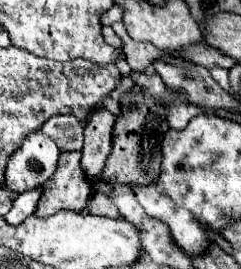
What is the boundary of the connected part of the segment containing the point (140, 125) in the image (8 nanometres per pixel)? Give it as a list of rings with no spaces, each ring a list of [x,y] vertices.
[[[134,84],[132,90],[124,92],[120,100],[120,114],[116,116],[116,126],[114,126],[114,152],[106,158],[106,164],[96,178],[88,178],[94,192],[86,204],[86,210],[96,216],[108,216],[108,218],[120,218],[120,212],[116,204],[100,190],[100,184],[106,182],[110,188],[120,188],[120,186],[130,186],[130,188],[142,188],[152,184],[158,174],[160,174],[160,162],[162,162],[162,140],[166,132],[170,130],[168,126],[168,110],[152,96],[146,96],[144,90]]]

